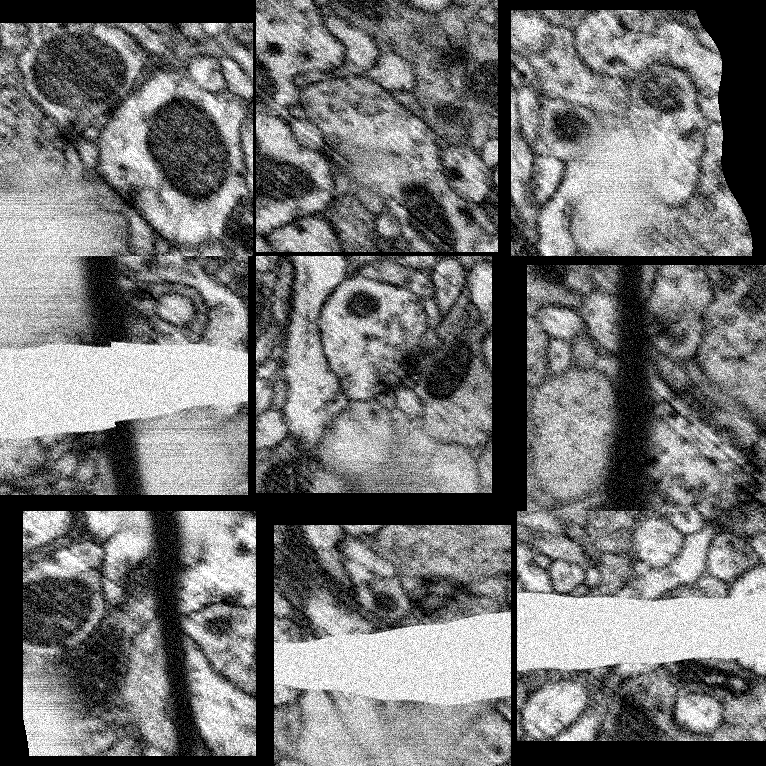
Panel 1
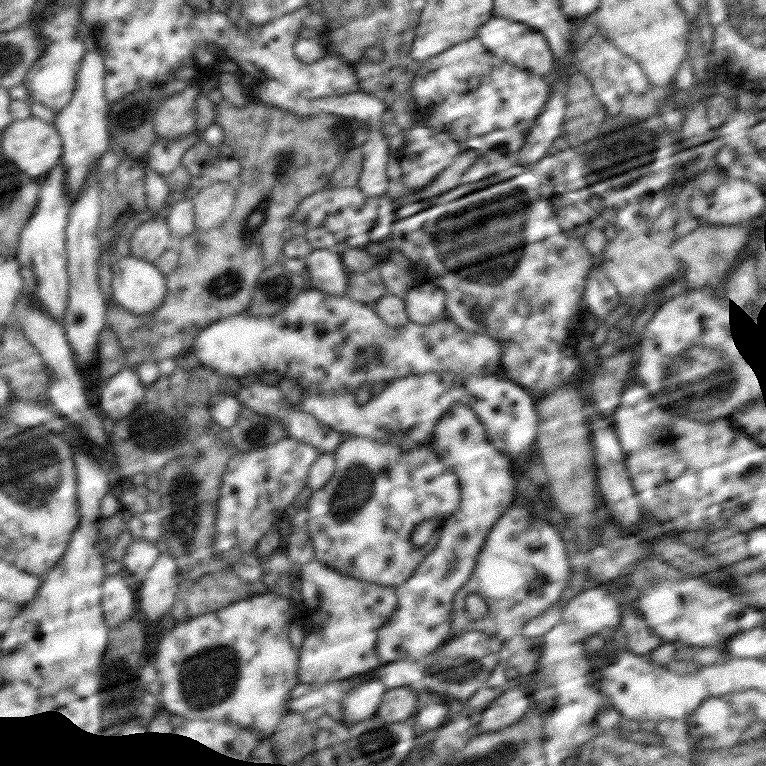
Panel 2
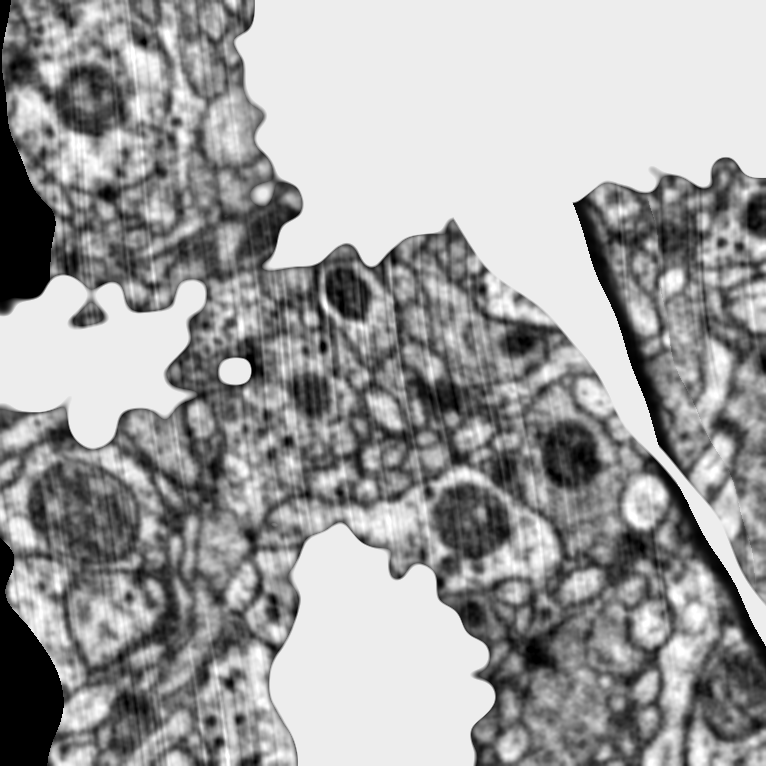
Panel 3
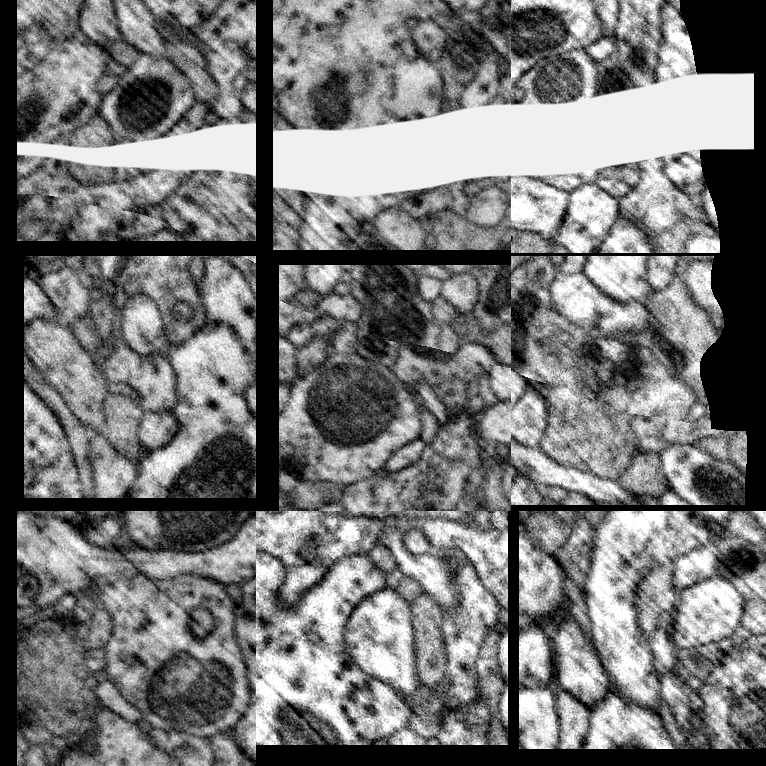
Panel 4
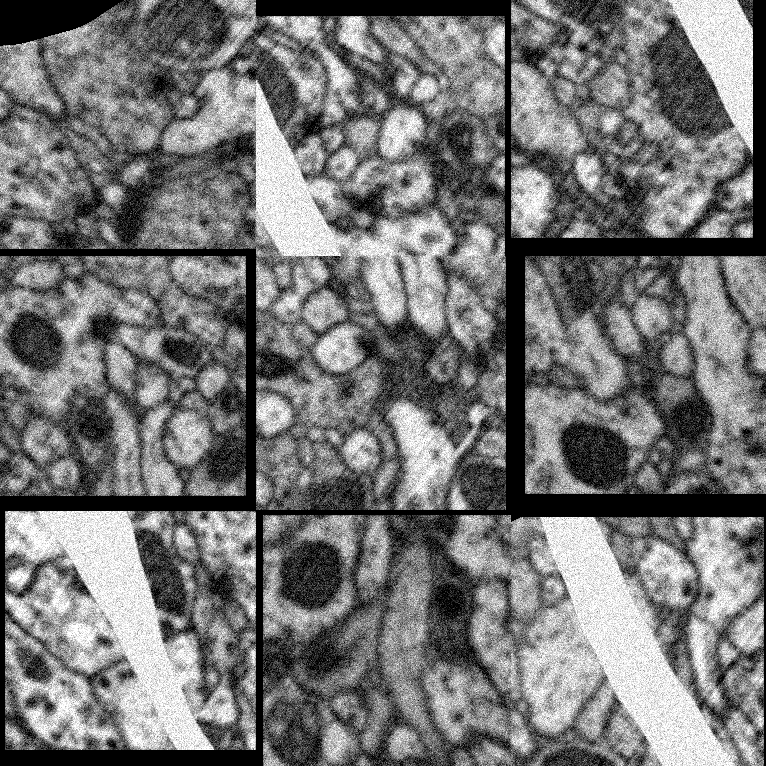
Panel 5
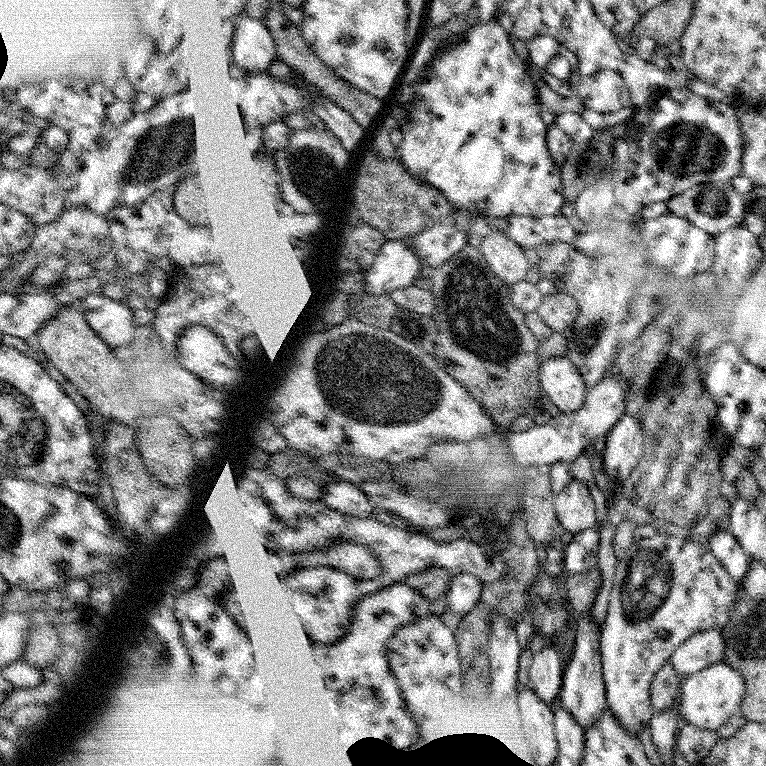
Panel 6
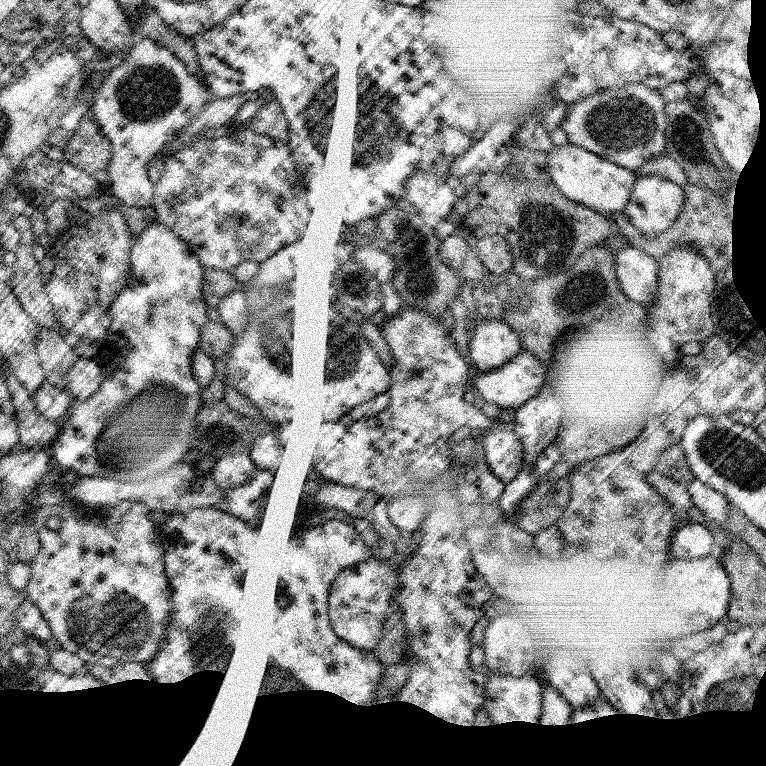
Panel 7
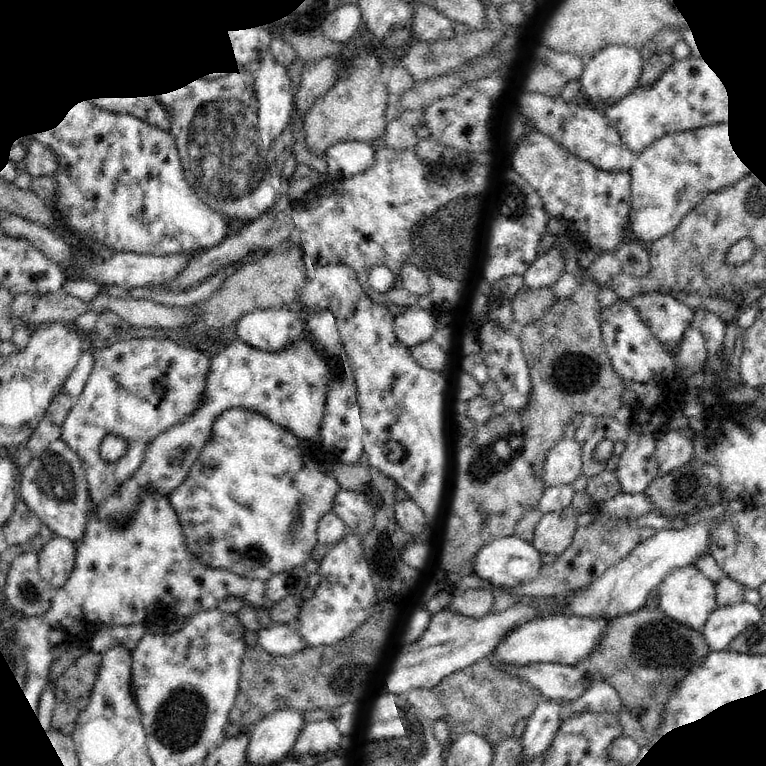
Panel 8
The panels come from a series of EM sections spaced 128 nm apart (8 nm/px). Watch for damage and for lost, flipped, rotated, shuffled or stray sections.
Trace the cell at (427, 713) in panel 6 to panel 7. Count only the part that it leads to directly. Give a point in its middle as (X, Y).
(360, 601)

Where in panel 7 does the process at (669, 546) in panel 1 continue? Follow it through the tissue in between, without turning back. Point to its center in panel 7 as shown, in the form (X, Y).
(429, 194)

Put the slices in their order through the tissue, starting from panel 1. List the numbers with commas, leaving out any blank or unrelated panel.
1, 5, 2, 8, 3, 6, 4, 7

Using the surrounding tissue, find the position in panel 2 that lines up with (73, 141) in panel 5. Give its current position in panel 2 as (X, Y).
(418, 73)

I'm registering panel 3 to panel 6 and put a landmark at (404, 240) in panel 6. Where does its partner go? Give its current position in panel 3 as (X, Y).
(488, 386)

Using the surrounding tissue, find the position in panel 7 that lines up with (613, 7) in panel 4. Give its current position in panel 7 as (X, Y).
(673, 50)

